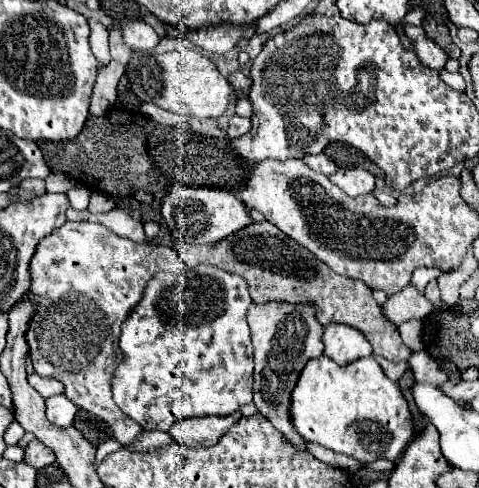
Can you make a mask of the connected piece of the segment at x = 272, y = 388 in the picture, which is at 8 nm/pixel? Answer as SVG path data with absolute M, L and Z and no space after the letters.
M253 302L247 312L247 322L255 346L253 402L259 408L259 412L287 438L287 442L291 442L295 448L305 450L305 442L295 432L289 418L289 398L305 362L309 358L323 354L323 326L315 316L315 306L287 302L271 302L271 304Z

